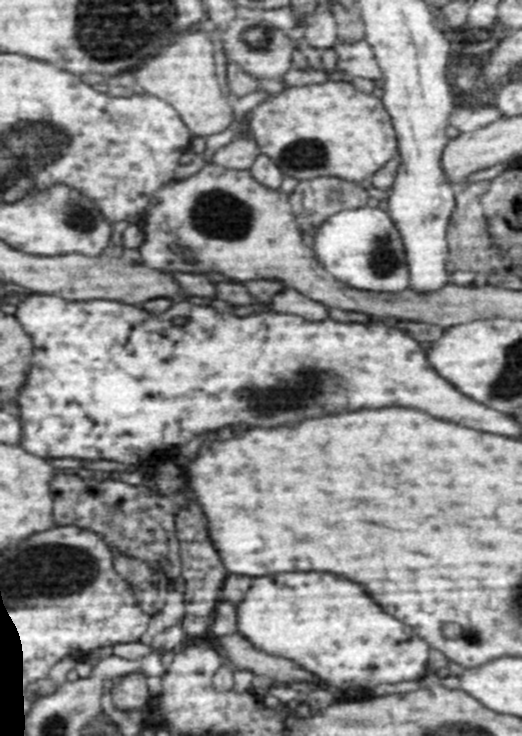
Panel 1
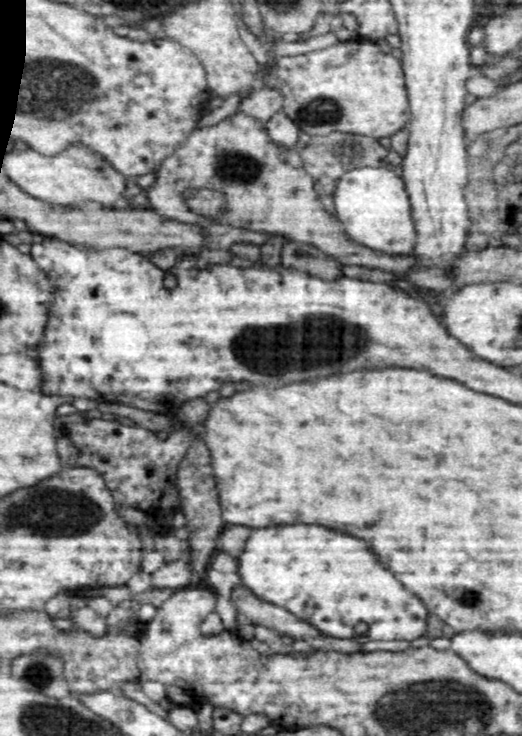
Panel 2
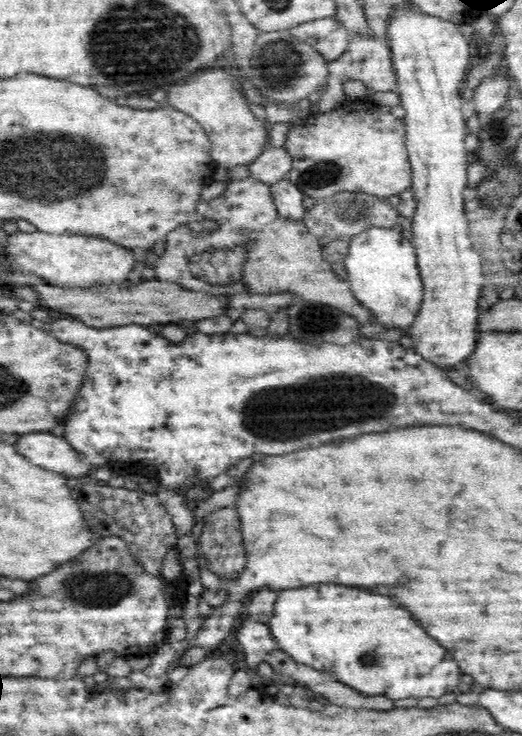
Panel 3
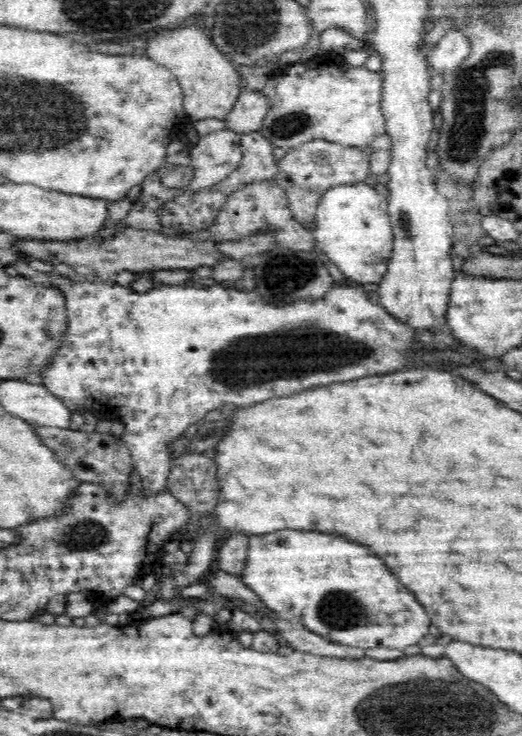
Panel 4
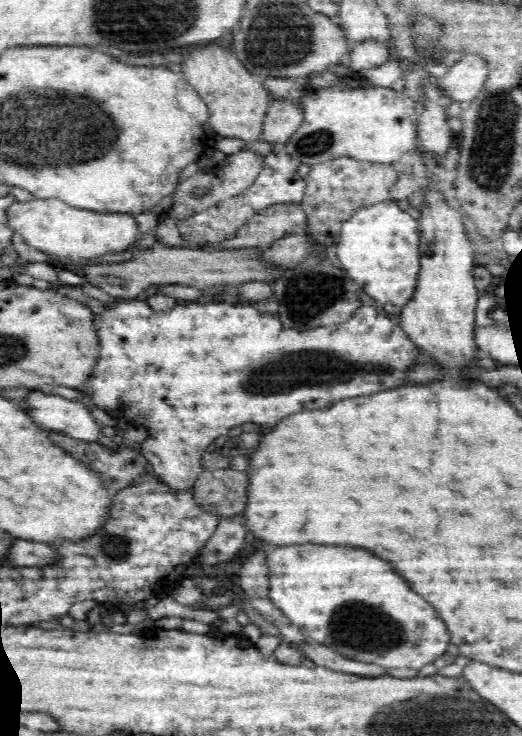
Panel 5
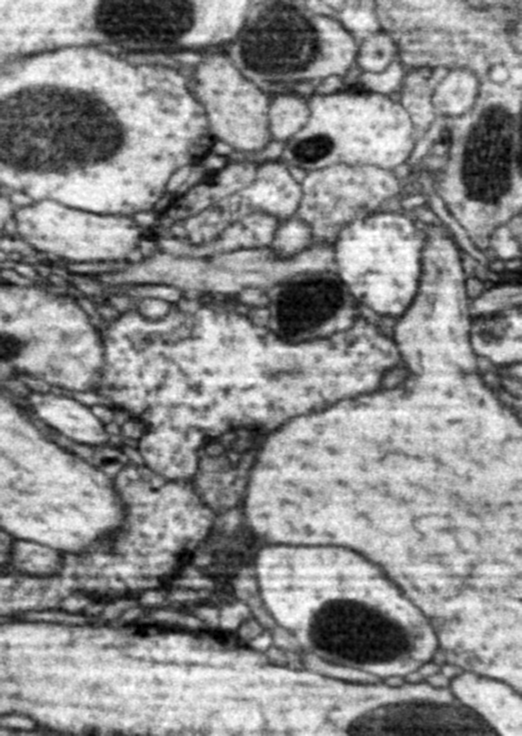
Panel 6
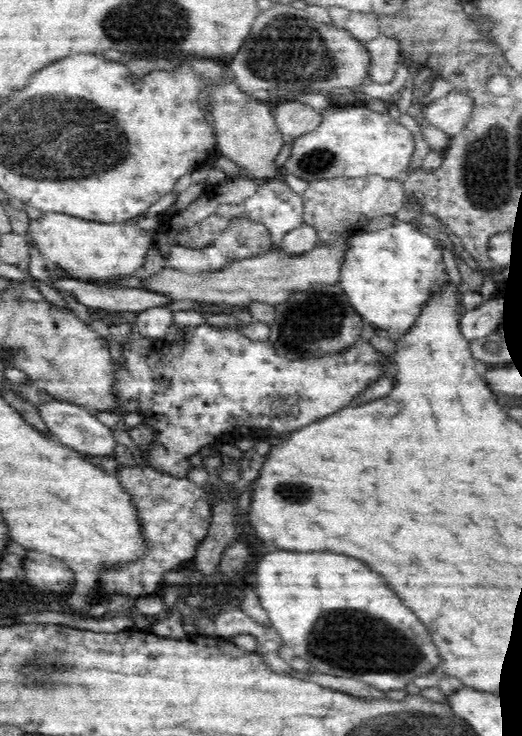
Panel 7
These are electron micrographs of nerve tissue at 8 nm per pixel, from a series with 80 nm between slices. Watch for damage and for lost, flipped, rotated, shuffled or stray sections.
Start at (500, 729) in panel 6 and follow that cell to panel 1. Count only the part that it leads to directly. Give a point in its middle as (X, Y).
(511, 684)

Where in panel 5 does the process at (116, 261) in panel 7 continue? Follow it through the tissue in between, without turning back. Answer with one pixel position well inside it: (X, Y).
(51, 225)

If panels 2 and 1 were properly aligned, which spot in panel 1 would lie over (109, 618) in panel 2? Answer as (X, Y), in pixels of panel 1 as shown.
(119, 675)

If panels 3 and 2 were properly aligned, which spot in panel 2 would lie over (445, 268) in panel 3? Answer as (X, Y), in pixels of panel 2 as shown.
(439, 215)

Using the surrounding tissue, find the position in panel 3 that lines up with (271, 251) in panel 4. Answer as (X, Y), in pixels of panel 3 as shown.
(303, 304)

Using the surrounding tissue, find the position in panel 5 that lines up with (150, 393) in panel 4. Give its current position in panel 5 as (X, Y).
(170, 405)

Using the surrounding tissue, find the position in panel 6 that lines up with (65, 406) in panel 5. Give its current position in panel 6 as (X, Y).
(55, 402)

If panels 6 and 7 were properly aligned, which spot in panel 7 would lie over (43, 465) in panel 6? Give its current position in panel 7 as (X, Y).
(40, 470)

